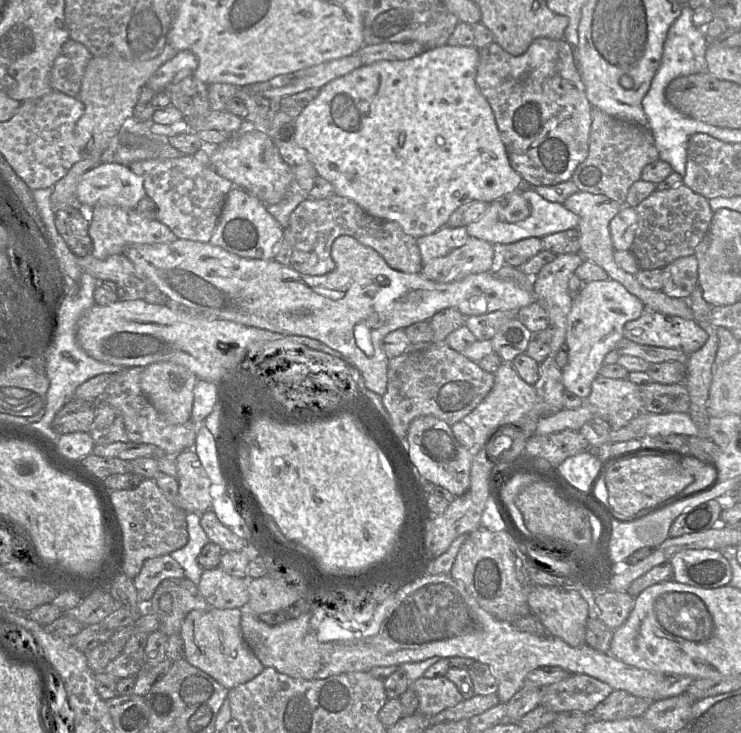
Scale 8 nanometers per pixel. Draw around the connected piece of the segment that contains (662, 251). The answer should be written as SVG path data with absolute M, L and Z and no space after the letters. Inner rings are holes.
M684 183L652 192L635 209L638 220L630 251L644 270L663 269L678 258L693 255L708 233L714 213L709 200Z

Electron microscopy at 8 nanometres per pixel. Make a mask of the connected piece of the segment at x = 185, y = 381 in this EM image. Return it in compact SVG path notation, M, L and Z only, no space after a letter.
M156 362L141 372L140 387L158 413L170 424L180 425L191 419L194 387L198 377L187 367L172 362Z

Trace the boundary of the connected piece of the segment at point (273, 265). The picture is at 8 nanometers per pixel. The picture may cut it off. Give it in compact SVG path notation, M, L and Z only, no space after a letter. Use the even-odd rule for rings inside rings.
M348 235L339 236L332 245L331 256L336 264L336 268L332 272L320 276L302 274L291 266L285 266L274 259L263 260L244 258L230 253L219 246L211 244L210 242L206 243L180 238L170 243L129 245L124 250L123 255L125 255L133 263L139 273L142 273L151 280L168 299L180 303L197 312L197 314L189 315L205 316L207 319L229 320L245 326L261 328L281 333L283 335L299 335L318 340L340 352L348 363L356 367L361 372L365 387L380 396L383 396L387 391L388 363L390 359L383 348L383 342L385 336L390 332L397 329L405 329L416 322L430 320L437 312L446 308L456 308L466 317L469 317L487 314L497 310L518 311L520 308L528 306L536 301L530 288L521 287L517 283L502 279L492 272L471 274L461 280L450 283L438 283L426 279L421 275L421 273L408 274L395 270L387 264L384 258L376 250L361 244L358 240Z

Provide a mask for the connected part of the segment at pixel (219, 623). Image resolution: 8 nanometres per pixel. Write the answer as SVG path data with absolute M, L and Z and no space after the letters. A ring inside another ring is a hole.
M238 608L190 611L181 625L185 659L227 689L246 683L265 668L242 637L242 610Z

